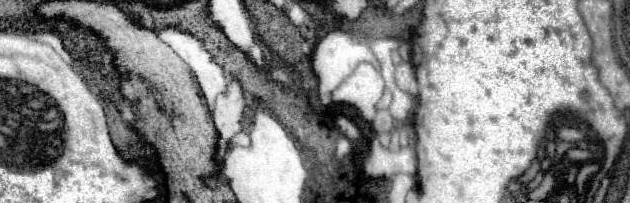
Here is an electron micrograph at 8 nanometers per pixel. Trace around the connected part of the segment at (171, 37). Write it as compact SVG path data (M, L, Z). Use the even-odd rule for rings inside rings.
M164 27L158 31L160 39L168 43L174 51L180 53L180 57L190 65L190 69L196 73L202 95L208 101L208 107L212 109L212 103L218 93L224 91L226 85L226 73L222 65L218 65L212 59L212 53L206 49L204 41L188 31L182 31L178 27Z

